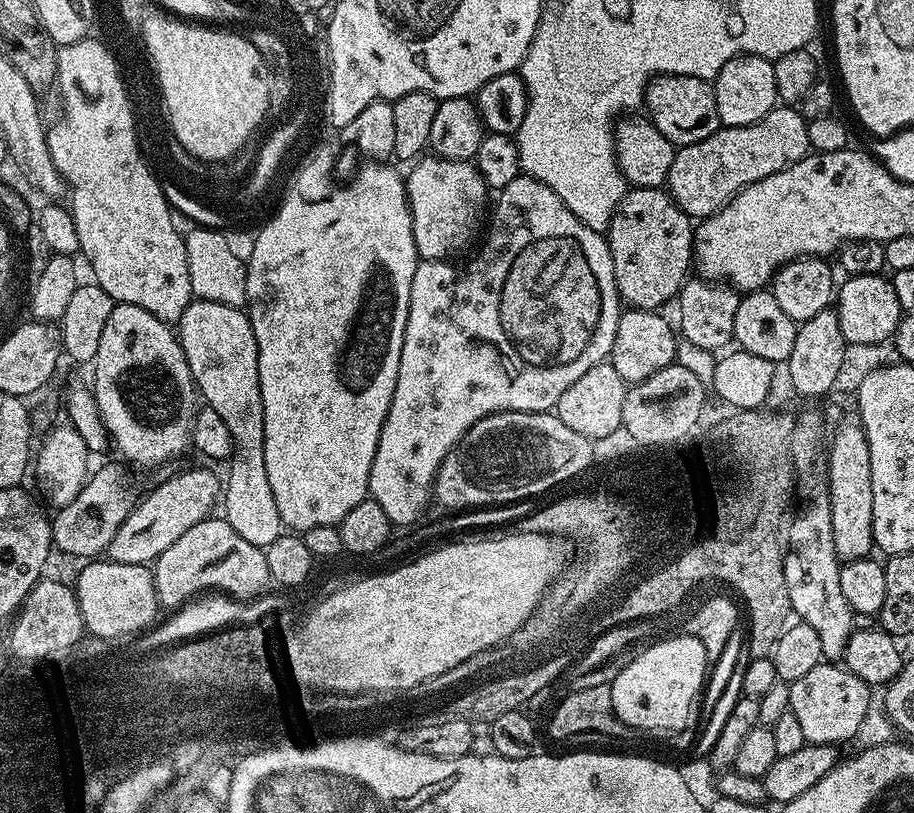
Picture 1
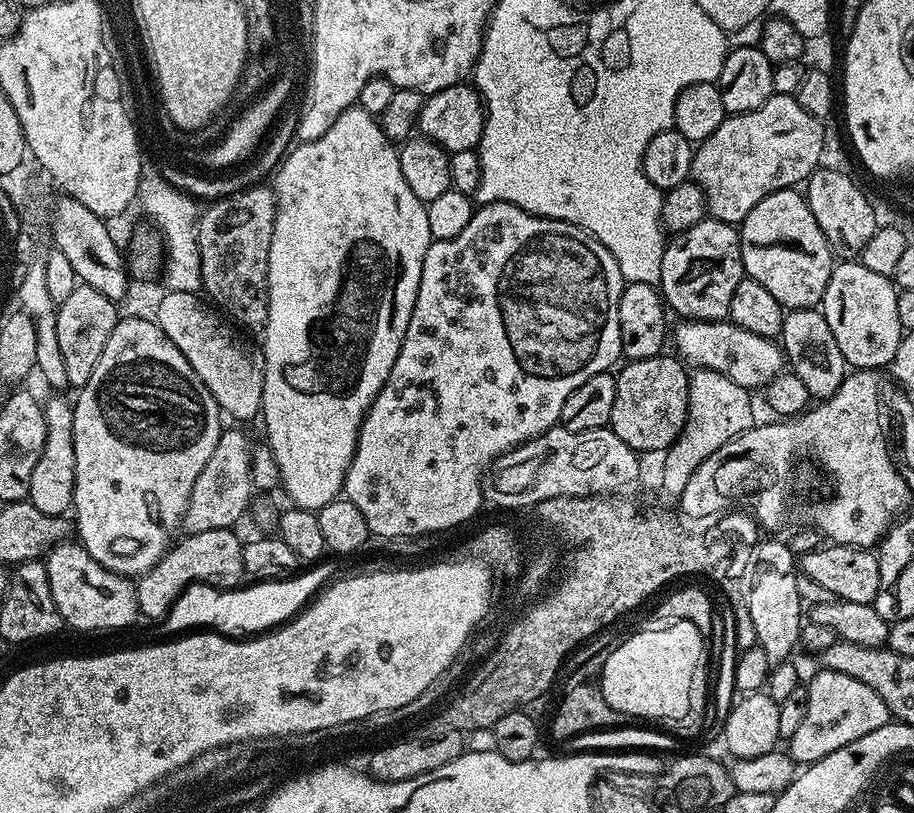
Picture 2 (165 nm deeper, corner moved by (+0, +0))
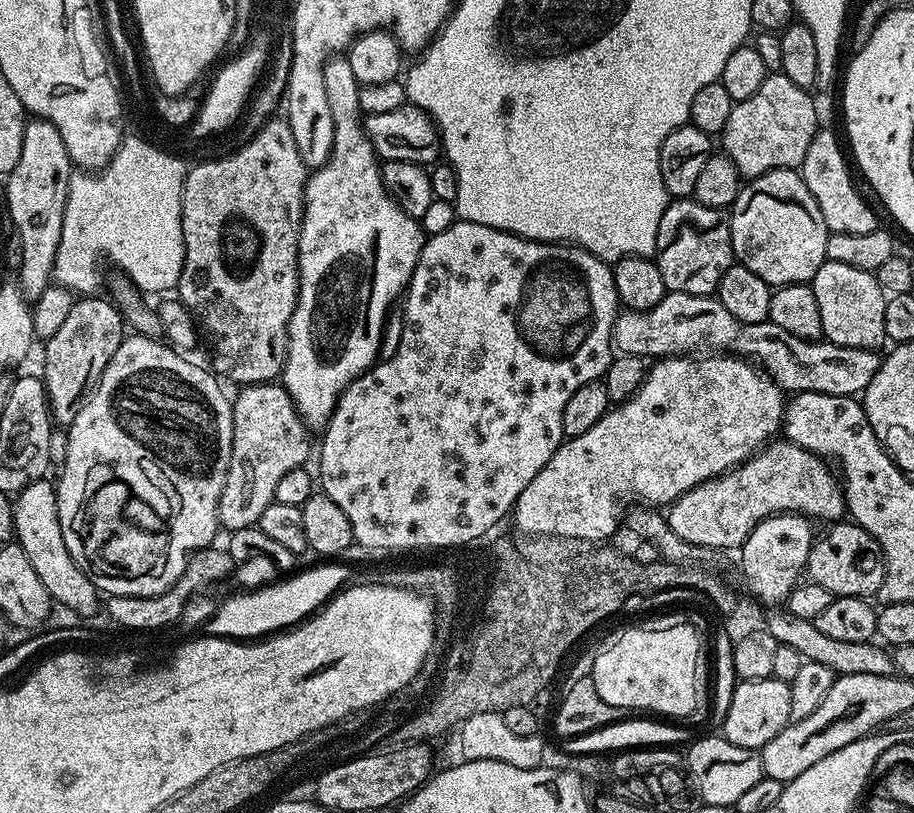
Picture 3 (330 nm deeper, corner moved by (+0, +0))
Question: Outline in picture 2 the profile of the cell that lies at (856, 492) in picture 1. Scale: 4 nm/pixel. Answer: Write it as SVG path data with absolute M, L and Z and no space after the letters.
M819 307L785 311L778 340L790 365L791 375L802 378L813 401L829 400L838 390L838 386L842 386L846 375L844 355L842 350L838 350L838 342Z

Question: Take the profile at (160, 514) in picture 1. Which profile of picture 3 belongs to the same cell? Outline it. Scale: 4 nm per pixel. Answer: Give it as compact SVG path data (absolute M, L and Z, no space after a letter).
M279 383L249 384L237 392L240 393L232 400L234 438L230 450L230 466L226 472L226 486L222 486L222 498L218 502L220 527L229 533L259 525L262 510L266 510L266 506L270 506L275 500L278 482L281 482L290 470L305 467L309 463L308 455L311 452L313 455L314 452L314 440L312 444L311 438L308 437L310 435L308 425L298 414L290 394Z

